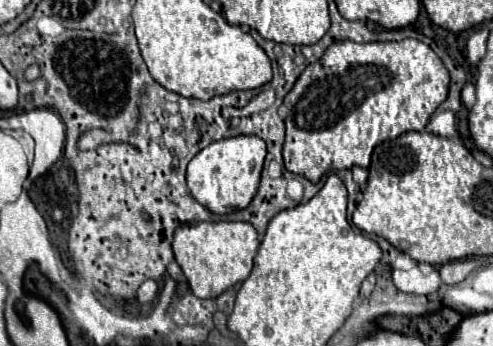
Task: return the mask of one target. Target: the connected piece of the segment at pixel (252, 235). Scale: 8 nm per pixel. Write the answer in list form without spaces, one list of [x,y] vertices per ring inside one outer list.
[[[204,221],[178,227],[172,249],[192,293],[200,299],[216,299],[228,287],[242,283],[250,275],[258,245],[258,233],[246,221]]]

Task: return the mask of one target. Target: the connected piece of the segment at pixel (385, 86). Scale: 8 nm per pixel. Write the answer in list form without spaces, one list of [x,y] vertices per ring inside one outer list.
[[[342,39],[342,41],[334,41],[324,55],[308,65],[302,75],[298,77],[296,85],[292,87],[292,91],[284,97],[286,109],[288,109],[288,117],[286,117],[286,141],[284,141],[284,165],[290,173],[294,175],[302,175],[306,177],[310,183],[318,183],[322,179],[322,173],[330,173],[330,171],[340,171],[340,169],[350,169],[354,165],[358,167],[368,167],[371,162],[371,156],[374,147],[386,139],[396,139],[398,135],[406,133],[406,131],[422,131],[430,119],[430,115],[436,111],[436,107],[446,99],[448,95],[448,85],[450,85],[450,75],[448,69],[444,67],[444,63],[440,61],[440,57],[422,41],[418,39],[402,39],[402,41],[384,41],[384,43],[354,43],[350,39]]]

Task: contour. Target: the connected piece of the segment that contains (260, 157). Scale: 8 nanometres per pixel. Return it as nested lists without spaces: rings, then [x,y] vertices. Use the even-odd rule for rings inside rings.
[[[236,135],[220,139],[198,151],[186,169],[190,195],[212,213],[224,215],[232,209],[244,209],[258,191],[260,171],[266,157],[266,143],[256,135]]]

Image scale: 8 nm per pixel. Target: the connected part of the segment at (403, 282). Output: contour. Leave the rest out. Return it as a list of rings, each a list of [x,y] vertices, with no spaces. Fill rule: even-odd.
[[[414,265],[412,269],[408,271],[400,271],[400,269],[394,269],[392,271],[392,279],[394,279],[394,285],[404,291],[404,293],[414,293],[414,295],[428,295],[428,293],[434,293],[438,287],[440,287],[440,275],[438,271],[432,271],[428,275],[424,275],[418,265]]]

